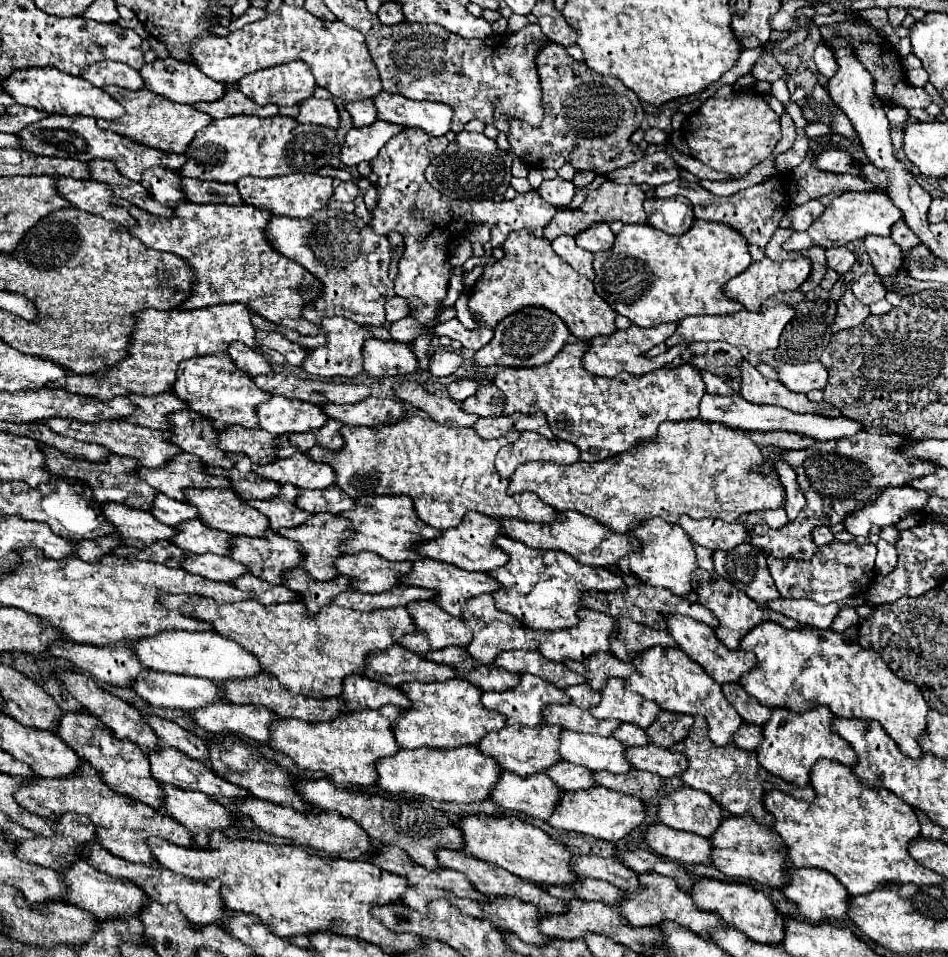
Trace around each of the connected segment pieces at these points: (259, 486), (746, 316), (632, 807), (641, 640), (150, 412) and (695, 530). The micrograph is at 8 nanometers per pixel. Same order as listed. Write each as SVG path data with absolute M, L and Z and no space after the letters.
M230 454L230 460L234 462L234 466L230 470L222 470L222 468L206 468L206 474L210 476L224 476L230 480L230 488L234 492L238 492L238 496L242 496L242 500L268 500L274 498L278 494L280 484L270 482L266 478L258 478L258 474L254 474L254 470L250 468L252 462L246 454Z
M772 298L762 302L762 308L758 312L746 312L744 310L744 312L736 312L730 316L688 316L678 324L676 332L666 342L654 346L654 350L648 350L646 354L648 354L648 358L658 356L676 344L694 342L694 340L702 340L702 342L722 340L722 342L728 342L728 344L738 346L738 348L748 348L752 352L766 352L766 350L774 350L778 346L778 338L780 338L784 326L792 318L794 318L794 308L786 302L778 302Z
M594 786L590 790L564 792L558 800L558 808L554 808L554 814L546 822L558 830L580 832L600 840L618 842L620 838L626 838L636 826L640 826L644 816L644 804L638 798L616 790L606 790L604 786Z
M618 618L618 630L622 630L622 638L614 638L614 646L610 646L610 652L616 654L622 662L628 662L630 654L648 650L656 644L668 648L676 646L676 642L670 638L666 630L654 630L638 622L632 622L630 618Z
M162 392L156 396L128 394L128 398L130 402L134 402L136 412L134 418L126 418L126 422L146 426L152 430L168 430L168 414L186 408L186 404L170 392Z
M682 516L678 526L682 526L692 542L708 550L730 550L748 538L746 526L740 522L728 524L722 520L694 520L690 516Z

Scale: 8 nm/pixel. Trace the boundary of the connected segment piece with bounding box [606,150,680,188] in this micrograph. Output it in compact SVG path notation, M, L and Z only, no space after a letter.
M662 150L656 154L645 155L644 158L631 163L622 170L614 170L614 174L606 174L606 178L614 184L642 184L648 182L652 188L672 182L680 178L680 168L676 162Z

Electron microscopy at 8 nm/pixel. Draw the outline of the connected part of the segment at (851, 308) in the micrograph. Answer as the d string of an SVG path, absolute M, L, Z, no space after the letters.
M848 290L838 300L838 312L836 312L836 318L834 318L834 324L832 324L832 332L840 332L840 330L846 330L846 328L858 326L868 316L870 316L870 310L854 298L852 290Z

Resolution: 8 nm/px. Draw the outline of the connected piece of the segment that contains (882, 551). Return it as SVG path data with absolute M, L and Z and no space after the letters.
M878 540L876 542L876 548L878 548L878 556L876 556L876 574L878 576L884 576L884 574L890 574L890 570L894 570L896 562L898 562L898 556L896 556L896 550L892 544L884 542L884 540Z

